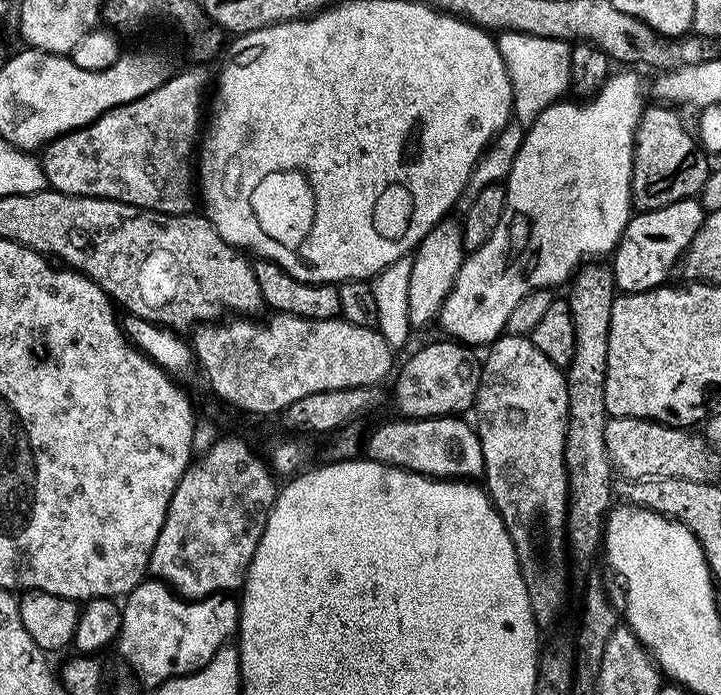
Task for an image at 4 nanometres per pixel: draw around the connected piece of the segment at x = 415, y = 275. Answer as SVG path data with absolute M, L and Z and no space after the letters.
M441 222L433 226L414 249L408 291L409 325L428 324L431 320L433 323L439 317L440 308L458 278L458 270L464 265L466 249L461 229L448 223Z

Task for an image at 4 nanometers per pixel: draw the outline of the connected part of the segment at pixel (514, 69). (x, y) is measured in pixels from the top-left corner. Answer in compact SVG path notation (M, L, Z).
M518 31L501 32L495 41L511 80L513 117L518 126L527 128L537 120L539 114L542 114L542 110L557 103L563 97L561 95L569 91L571 87L569 82L570 62L572 61L571 45L564 40L538 38L536 35L528 35Z

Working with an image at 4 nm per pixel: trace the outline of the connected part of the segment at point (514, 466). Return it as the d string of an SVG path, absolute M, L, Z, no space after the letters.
M507 333L493 340L480 370L480 389L476 395L474 431L480 438L486 491L500 513L502 522L516 547L520 573L526 582L537 625L552 624L568 600L570 564L566 559L564 527L568 517L568 475L564 465L564 439L568 425L568 395L565 373L534 346L527 335Z

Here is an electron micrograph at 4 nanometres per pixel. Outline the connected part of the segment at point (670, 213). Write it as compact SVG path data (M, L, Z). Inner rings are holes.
M696 198L670 202L649 212L637 211L616 243L616 251L611 253L612 283L621 293L649 292L652 288L661 287L672 267L675 269L681 263L705 215L704 207Z

